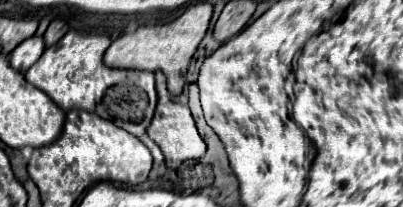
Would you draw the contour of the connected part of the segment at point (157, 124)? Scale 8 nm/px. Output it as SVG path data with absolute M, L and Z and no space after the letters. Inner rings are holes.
M156 71L156 91L158 91L158 107L154 113L154 119L148 127L148 135L150 139L162 149L164 157L166 157L166 165L170 169L178 169L182 165L182 161L186 159L200 159L206 153L206 141L202 139L202 135L196 129L194 117L190 113L190 109L186 105L174 103L170 99L170 93L166 91L166 77L162 71Z

